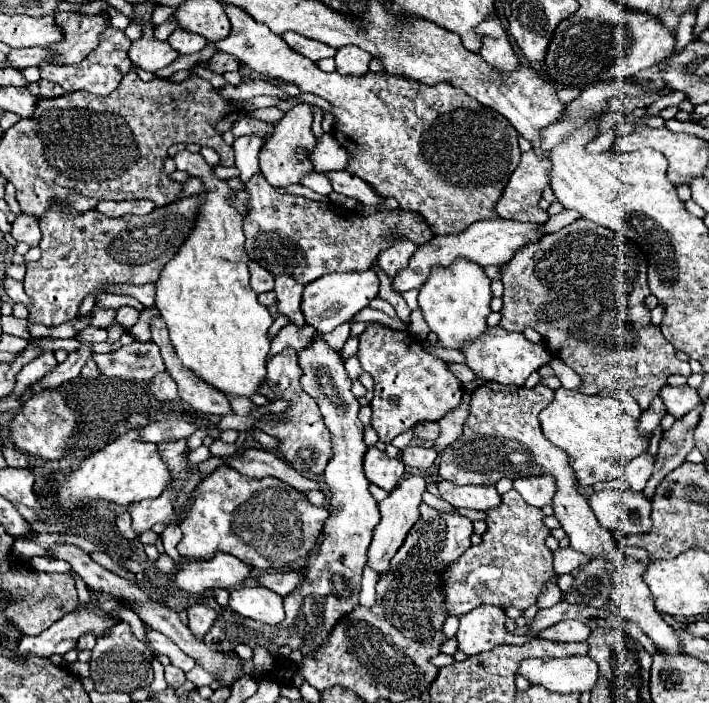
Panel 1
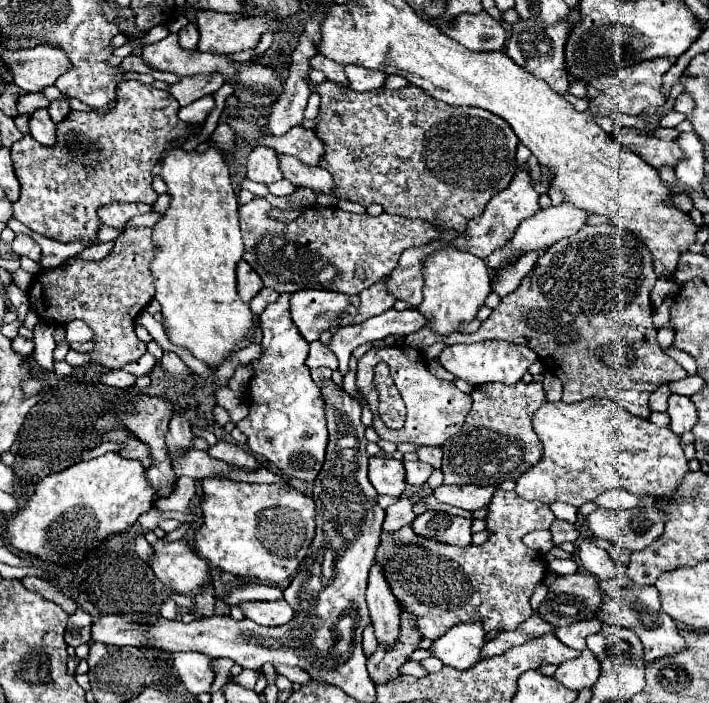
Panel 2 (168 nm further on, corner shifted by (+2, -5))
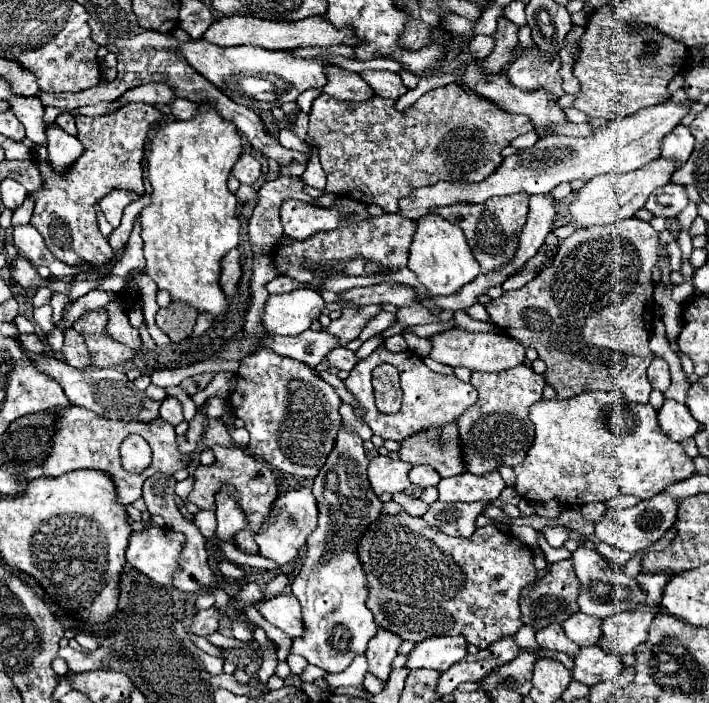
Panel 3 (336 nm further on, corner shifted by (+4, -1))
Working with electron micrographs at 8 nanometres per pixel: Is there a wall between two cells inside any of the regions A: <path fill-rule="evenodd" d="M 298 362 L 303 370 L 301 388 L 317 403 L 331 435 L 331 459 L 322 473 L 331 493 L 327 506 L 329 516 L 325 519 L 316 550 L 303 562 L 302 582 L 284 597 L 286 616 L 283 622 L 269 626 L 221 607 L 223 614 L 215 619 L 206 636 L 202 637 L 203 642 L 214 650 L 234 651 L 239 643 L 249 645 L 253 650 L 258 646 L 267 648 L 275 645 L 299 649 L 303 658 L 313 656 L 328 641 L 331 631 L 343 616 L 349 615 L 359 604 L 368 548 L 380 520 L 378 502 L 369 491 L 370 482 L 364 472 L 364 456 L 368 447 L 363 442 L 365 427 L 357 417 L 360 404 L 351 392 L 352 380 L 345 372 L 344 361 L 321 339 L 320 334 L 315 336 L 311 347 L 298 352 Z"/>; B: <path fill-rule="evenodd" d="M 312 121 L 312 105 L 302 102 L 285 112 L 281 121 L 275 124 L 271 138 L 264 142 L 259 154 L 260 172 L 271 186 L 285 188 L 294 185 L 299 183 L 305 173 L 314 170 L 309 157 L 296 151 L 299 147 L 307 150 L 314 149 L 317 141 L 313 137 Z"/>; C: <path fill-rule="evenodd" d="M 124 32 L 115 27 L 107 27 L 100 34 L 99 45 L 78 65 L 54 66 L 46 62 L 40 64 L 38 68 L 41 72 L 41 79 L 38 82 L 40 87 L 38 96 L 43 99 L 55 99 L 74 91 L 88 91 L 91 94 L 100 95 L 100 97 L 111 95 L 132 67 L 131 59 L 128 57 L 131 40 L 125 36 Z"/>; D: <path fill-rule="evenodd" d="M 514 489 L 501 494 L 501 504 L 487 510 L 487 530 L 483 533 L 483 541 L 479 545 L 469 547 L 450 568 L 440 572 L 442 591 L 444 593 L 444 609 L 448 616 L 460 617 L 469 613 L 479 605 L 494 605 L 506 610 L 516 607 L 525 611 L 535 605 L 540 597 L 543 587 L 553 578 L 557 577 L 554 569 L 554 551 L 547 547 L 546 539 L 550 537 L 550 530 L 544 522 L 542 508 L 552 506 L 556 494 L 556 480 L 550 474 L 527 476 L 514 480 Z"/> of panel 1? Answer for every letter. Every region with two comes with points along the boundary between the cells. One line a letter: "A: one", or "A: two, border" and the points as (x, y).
A: one
B: one
C: two, border (41, 79), (44, 78), (57, 83), (66, 92)
D: two, border (514, 487), (527, 502), (541, 508)

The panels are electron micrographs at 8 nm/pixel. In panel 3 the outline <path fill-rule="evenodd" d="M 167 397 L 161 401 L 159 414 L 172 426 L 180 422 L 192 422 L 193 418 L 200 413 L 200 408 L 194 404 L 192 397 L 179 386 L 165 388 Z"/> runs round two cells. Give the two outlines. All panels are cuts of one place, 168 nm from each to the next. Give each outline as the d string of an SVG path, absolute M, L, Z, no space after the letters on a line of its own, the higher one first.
M180 385L169 386L165 388L165 391L168 396L175 396L181 402L181 408L183 408L184 421L188 423L192 422L193 418L195 418L195 416L200 413L200 408L198 408L194 404L193 398L188 396L188 394L183 390L183 388L180 387Z
M167 396L161 401L159 414L165 421L169 421L172 426L177 426L184 422L183 408L181 402L175 396Z

